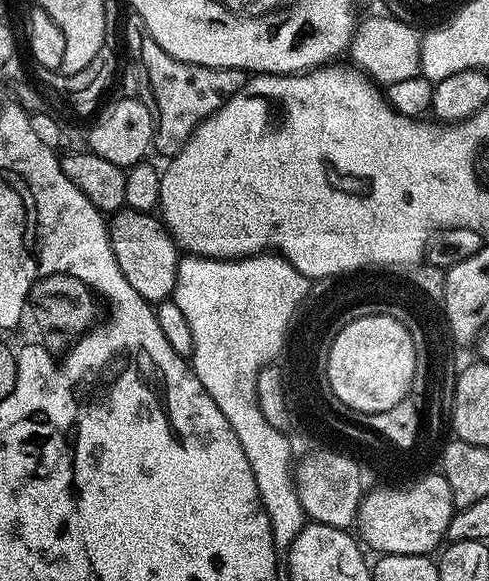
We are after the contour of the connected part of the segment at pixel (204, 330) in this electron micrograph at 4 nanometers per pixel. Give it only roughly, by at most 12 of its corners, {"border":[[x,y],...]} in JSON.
{"border":[[280,253],[177,260],[192,369],[259,485],[279,553],[307,516],[257,374],[311,281]]}

